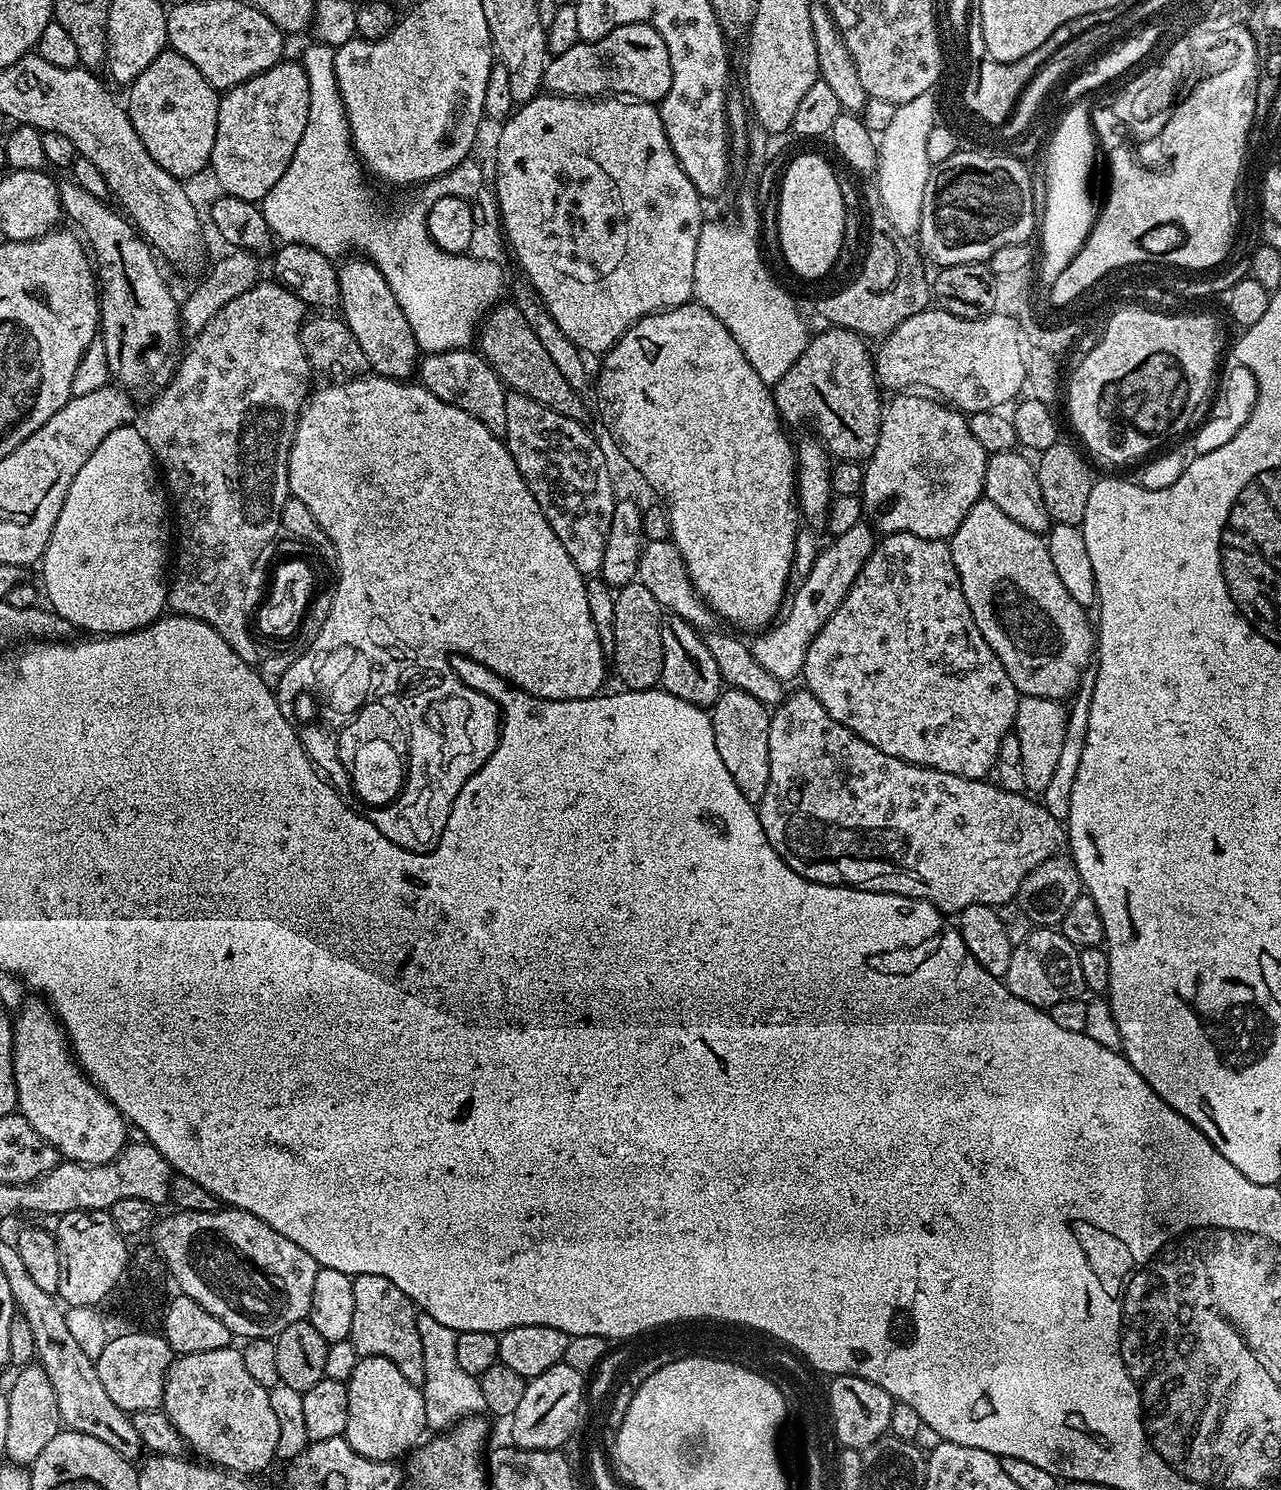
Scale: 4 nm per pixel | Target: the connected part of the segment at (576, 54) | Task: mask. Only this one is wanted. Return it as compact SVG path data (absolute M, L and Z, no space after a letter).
M627 24L610 30L597 40L586 40L566 50L566 54L558 54L549 59L544 68L544 88L558 96L575 96L577 98L600 98L605 94L619 94L636 102L659 102L666 98L670 90L670 50L666 50L666 42L662 42L662 34L651 28L649 24Z

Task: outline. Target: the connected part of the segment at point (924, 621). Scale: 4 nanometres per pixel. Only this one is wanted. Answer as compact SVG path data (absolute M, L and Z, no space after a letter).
M909 532L885 535L877 543L866 566L862 566L854 586L850 586L850 594L846 594L842 606L838 606L838 610L828 619L826 626L822 626L814 642L810 642L802 680L808 683L805 684L807 692L814 694L814 698L818 698L822 706L826 706L826 714L830 714L834 722L842 722L842 726L858 734L858 738L870 742L870 746L882 750L882 754L890 754L899 760L920 764L923 768L936 768L939 772L958 774L971 780L983 780L989 775L987 772L992 767L997 767L1002 738L1013 731L1020 700L1014 682L1010 682L1010 674L1006 674L1002 662L990 650L986 638L982 638L982 630L978 630L974 614L970 614L970 606L966 606L966 594L962 594L951 547L945 541L918 538Z

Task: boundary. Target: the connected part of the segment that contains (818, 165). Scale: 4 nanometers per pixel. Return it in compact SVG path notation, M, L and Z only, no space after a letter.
M812 152L794 157L780 180L780 209L776 212L780 252L804 280L818 279L840 256L844 234L843 198L838 192L841 183L835 170Z

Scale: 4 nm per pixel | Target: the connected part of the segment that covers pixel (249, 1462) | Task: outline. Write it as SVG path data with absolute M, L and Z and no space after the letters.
M239 1347L173 1359L164 1379L162 1411L191 1451L201 1452L205 1461L221 1469L233 1474L260 1472L276 1460L278 1418L270 1407L268 1389L258 1386L246 1371Z

